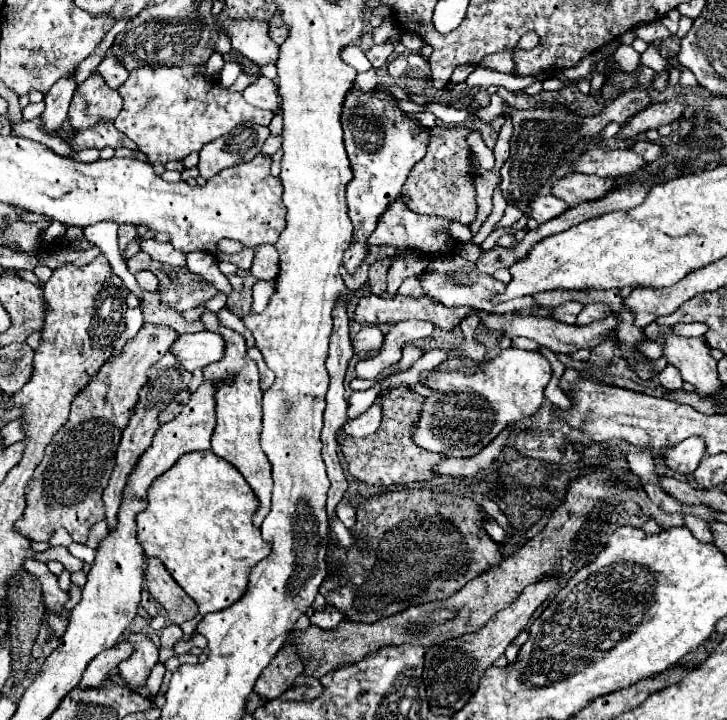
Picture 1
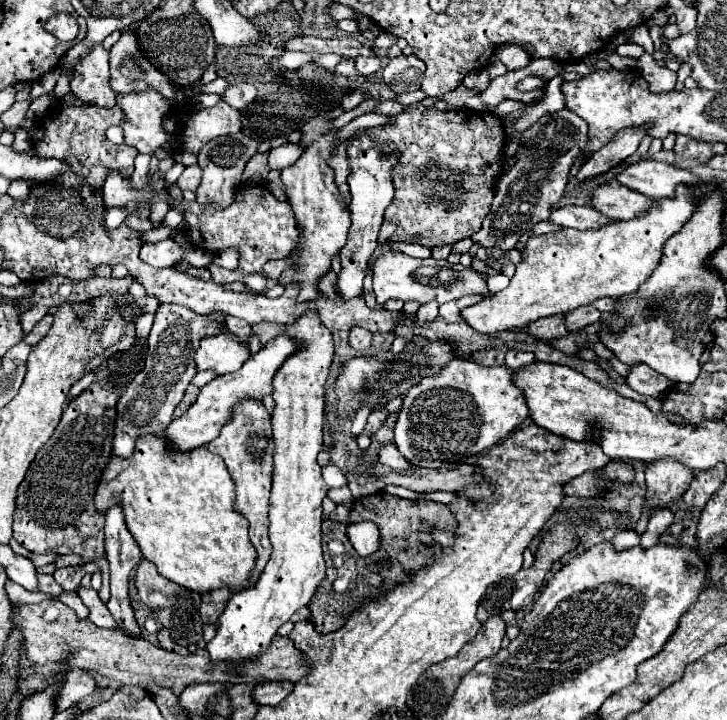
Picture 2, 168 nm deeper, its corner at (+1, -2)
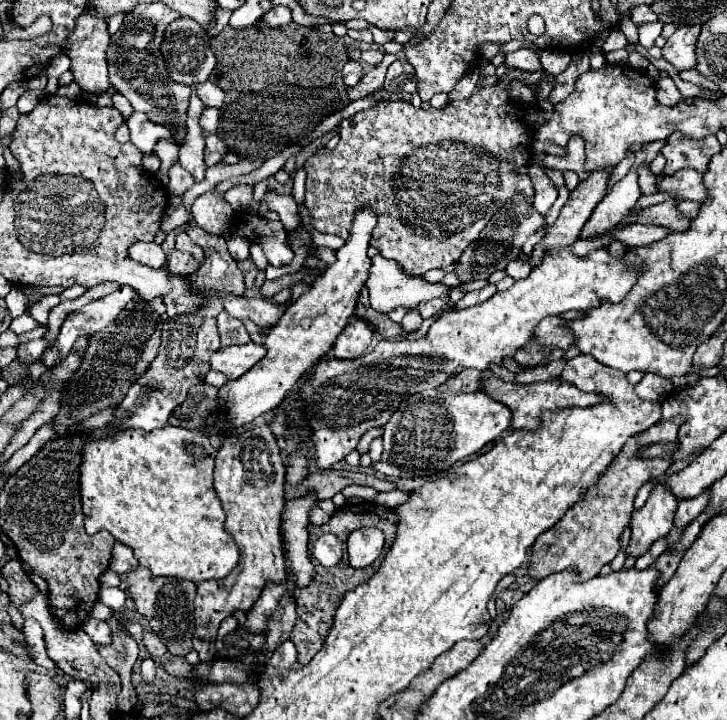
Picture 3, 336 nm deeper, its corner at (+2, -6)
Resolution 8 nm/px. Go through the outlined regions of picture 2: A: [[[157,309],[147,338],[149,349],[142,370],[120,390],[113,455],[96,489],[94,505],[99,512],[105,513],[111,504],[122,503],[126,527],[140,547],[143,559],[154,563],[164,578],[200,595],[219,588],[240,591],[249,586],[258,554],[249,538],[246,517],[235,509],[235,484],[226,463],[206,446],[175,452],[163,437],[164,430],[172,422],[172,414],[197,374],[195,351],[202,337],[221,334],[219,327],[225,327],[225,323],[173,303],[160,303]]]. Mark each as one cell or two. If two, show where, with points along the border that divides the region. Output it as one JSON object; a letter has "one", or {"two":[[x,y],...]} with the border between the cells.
{"A":{"two":[[162,437],[147,433],[135,442],[133,453],[129,457],[113,455]]}}

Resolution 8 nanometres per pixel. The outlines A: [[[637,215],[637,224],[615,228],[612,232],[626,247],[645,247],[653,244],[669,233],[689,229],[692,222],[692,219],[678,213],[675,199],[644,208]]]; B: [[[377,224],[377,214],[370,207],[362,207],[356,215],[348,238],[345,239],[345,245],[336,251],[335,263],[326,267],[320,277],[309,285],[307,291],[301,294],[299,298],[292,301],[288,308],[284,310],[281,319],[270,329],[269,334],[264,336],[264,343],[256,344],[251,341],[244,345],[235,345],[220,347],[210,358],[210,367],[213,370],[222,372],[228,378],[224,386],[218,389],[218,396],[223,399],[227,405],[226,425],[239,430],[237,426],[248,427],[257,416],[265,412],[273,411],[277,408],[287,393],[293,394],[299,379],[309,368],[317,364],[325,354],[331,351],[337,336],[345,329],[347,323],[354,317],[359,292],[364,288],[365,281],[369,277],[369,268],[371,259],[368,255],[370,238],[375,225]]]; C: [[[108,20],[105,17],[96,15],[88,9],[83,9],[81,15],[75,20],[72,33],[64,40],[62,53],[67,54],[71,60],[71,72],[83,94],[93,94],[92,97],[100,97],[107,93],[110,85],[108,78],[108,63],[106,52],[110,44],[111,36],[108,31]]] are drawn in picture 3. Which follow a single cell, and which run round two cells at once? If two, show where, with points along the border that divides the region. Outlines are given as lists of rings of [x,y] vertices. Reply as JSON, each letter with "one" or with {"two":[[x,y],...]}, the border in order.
{"A":{"two":[[638,223],[660,225],[666,227],[671,232]]},"B":{"two":[[264,343],[264,355],[242,375],[228,381]]},"C":"one"}

